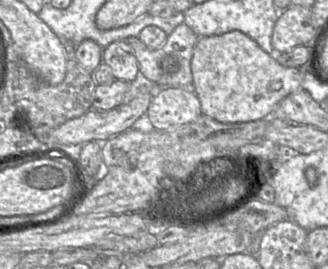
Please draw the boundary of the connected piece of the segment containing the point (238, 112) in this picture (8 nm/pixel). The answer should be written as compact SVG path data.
M238 30L200 37L193 50L191 71L202 114L221 123L270 117L284 98L301 88L304 78L304 67L282 66L255 40Z

